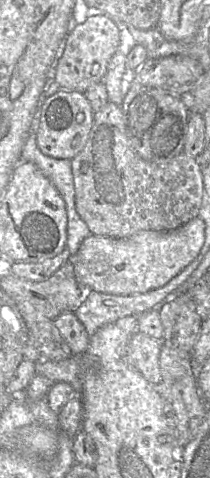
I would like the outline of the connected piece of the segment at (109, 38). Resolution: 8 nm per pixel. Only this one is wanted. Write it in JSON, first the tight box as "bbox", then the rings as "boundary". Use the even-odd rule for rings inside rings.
{"bbox":[54,16,120,93],"boundary":[[[90,16],[84,22],[76,24],[67,34],[65,41],[65,49],[58,60],[54,81],[62,89],[84,93],[93,84],[104,80],[109,61],[119,50],[120,30],[107,16]]]}

